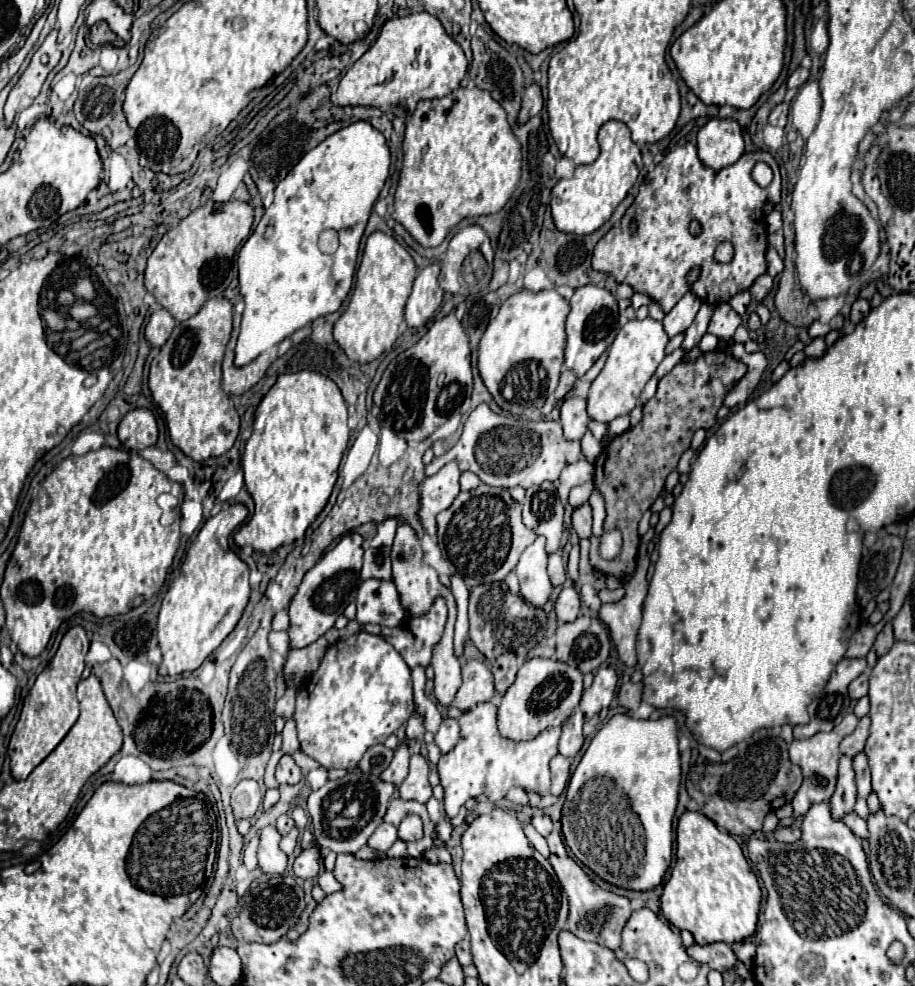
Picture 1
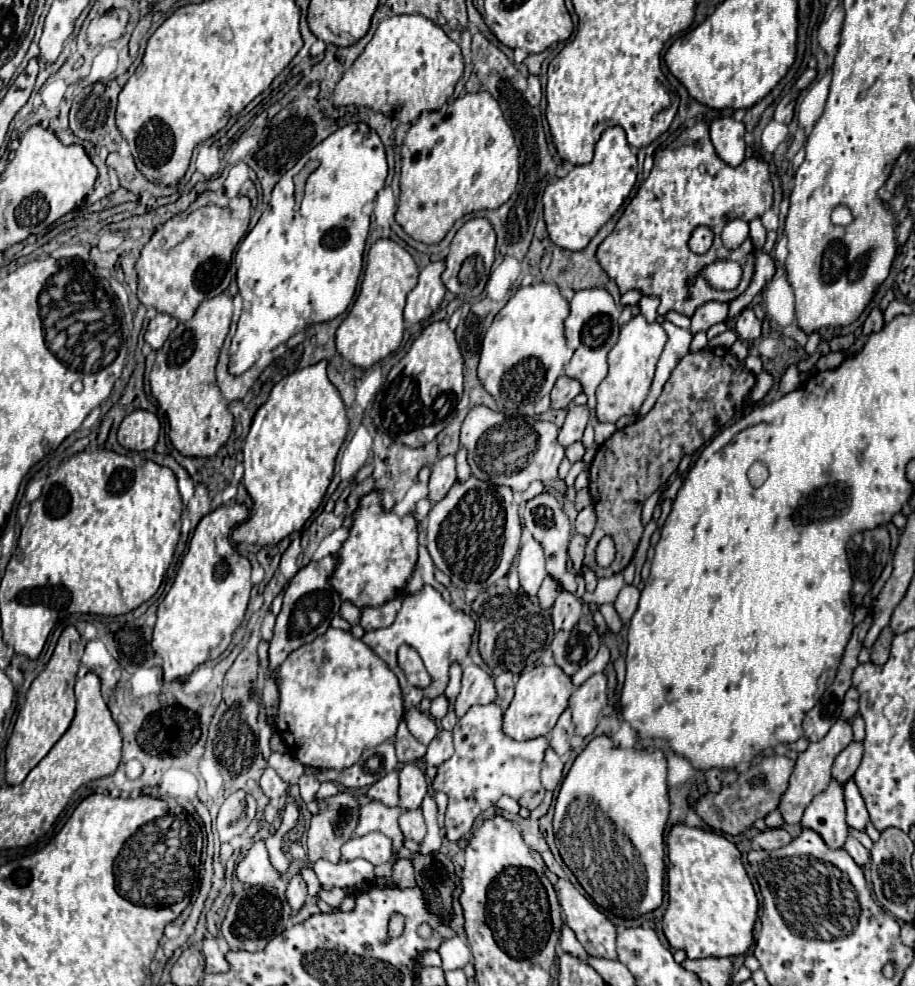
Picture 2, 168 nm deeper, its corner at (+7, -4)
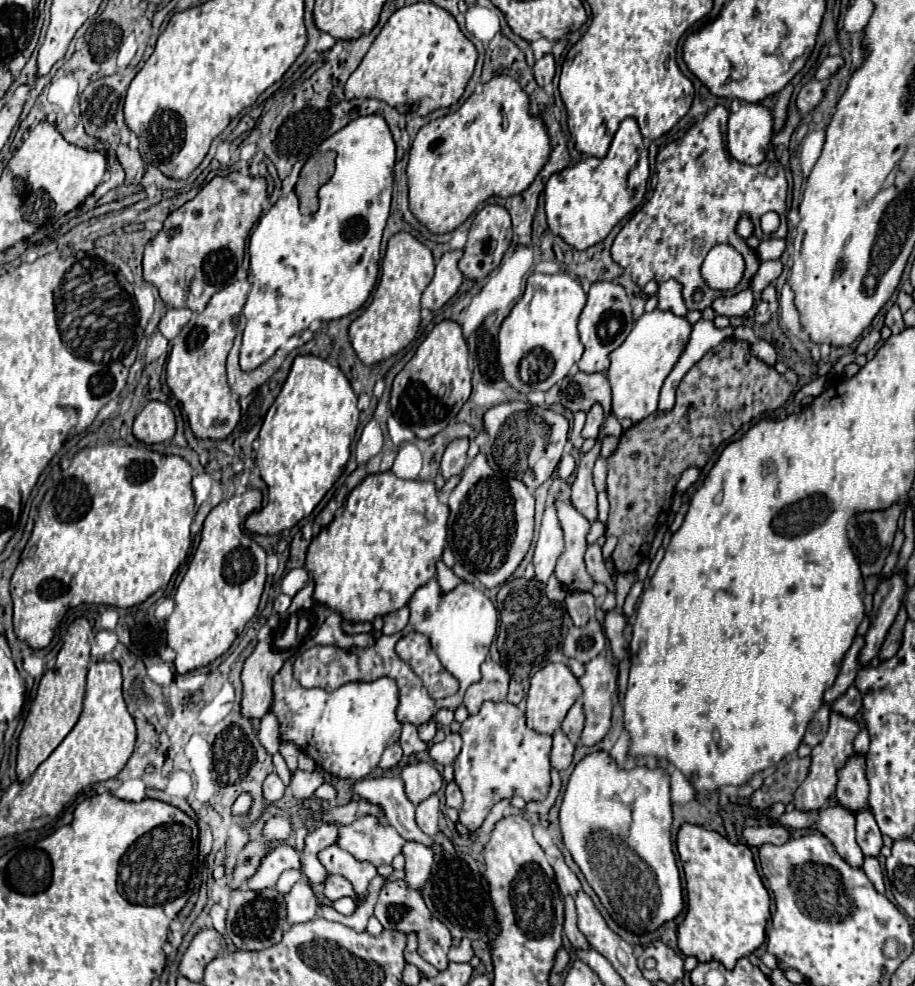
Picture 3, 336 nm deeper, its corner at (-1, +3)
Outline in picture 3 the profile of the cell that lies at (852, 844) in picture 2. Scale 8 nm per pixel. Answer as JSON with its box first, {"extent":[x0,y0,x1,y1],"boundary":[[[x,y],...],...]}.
{"extent":[863,857,885,893],"boundary":[[[865,857],[863,871],[865,871],[865,875],[869,877],[869,881],[873,883],[873,887],[875,887],[879,893],[885,893],[885,885],[883,885],[883,873],[881,873],[879,861],[877,861],[875,857]]]}

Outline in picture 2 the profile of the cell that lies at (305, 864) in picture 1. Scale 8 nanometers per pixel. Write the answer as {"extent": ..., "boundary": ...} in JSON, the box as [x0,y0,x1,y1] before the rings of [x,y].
{"extent":[287,874,307,912],"boundary":[[[295,874],[291,878],[289,888],[287,888],[287,900],[289,900],[293,912],[297,912],[305,904],[305,900],[307,900],[307,884],[305,884],[301,874]]]}

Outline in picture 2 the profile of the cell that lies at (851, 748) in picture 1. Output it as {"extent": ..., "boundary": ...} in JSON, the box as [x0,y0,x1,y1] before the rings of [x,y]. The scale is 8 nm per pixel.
{"extent":[833,742,863,784],"boundary":[[[851,742],[845,750],[841,750],[841,754],[835,758],[833,762],[833,778],[839,780],[841,784],[845,784],[857,770],[859,762],[863,756],[863,742]]]}

